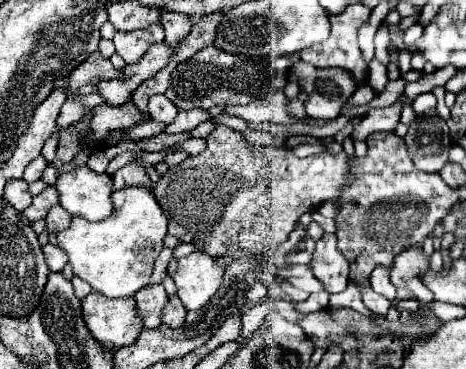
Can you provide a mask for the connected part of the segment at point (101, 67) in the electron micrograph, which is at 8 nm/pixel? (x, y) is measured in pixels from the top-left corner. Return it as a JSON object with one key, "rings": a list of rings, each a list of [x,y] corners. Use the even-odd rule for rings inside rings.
{"rings":[[[92,53],[82,65],[78,65],[72,75],[68,77],[68,87],[76,93],[76,95],[90,95],[96,93],[96,85],[100,81],[108,81],[114,77],[124,77],[118,69],[114,69],[114,65],[104,59],[98,53]]]}

